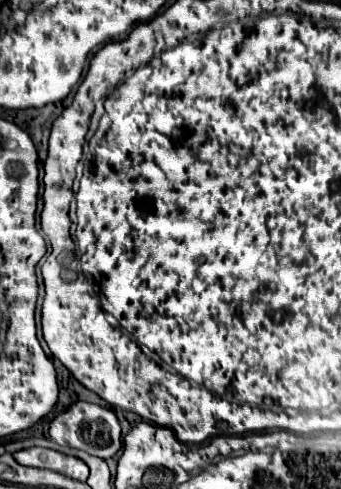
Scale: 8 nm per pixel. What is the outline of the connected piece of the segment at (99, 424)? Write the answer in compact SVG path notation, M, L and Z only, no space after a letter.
M75 402L63 414L55 416L53 422L49 424L49 436L59 446L85 450L87 454L99 456L103 460L115 456L117 450L121 448L121 426L117 422L117 416L109 408L89 404L89 402Z

